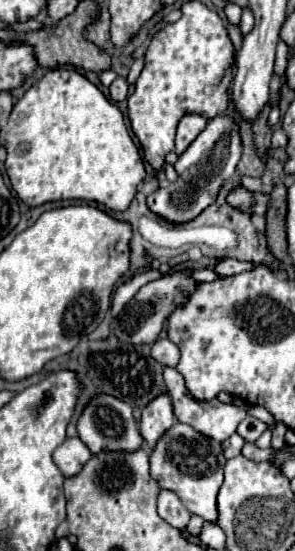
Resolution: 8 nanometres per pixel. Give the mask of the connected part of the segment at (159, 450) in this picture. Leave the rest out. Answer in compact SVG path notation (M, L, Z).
M181 422L167 430L167 434L157 442L157 448L151 452L151 476L159 482L159 486L175 492L191 514L197 514L211 524L217 524L219 516L217 492L223 482L223 466L225 456L221 452L221 444L211 438L203 438L199 432L191 430L191 426Z

